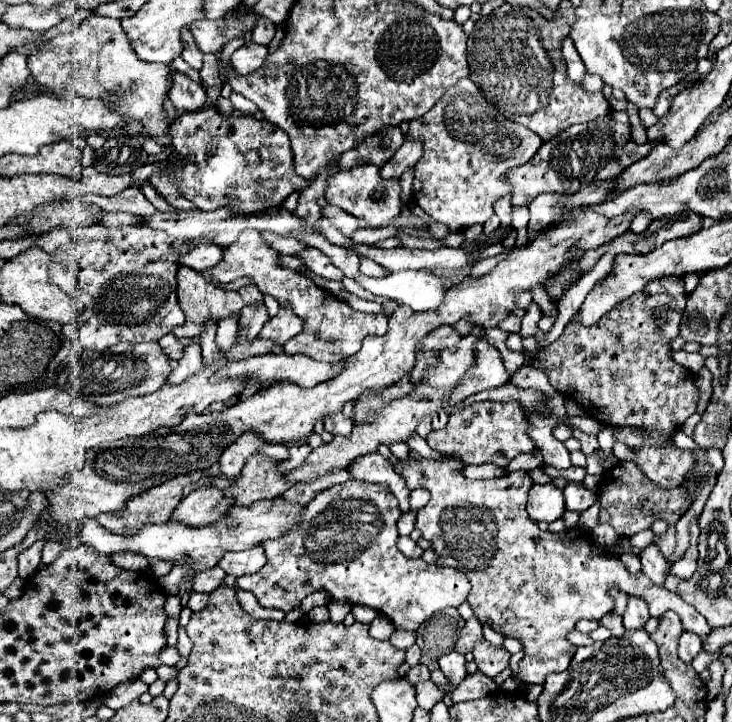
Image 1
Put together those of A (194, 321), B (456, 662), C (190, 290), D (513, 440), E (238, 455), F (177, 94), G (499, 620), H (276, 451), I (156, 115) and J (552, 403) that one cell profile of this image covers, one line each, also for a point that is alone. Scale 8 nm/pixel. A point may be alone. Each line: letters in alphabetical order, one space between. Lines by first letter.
A C
B
D
E H
F
G
I
J

